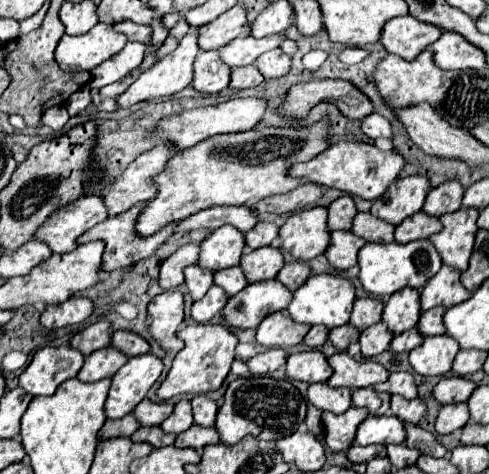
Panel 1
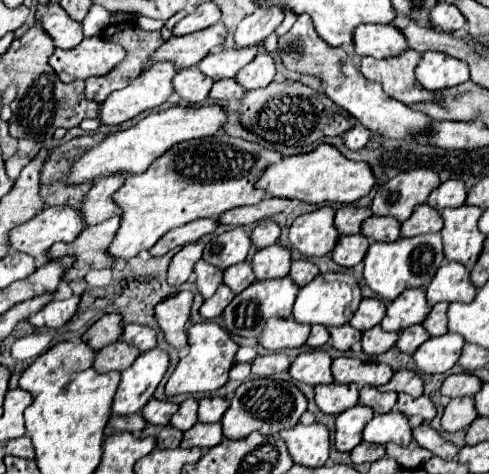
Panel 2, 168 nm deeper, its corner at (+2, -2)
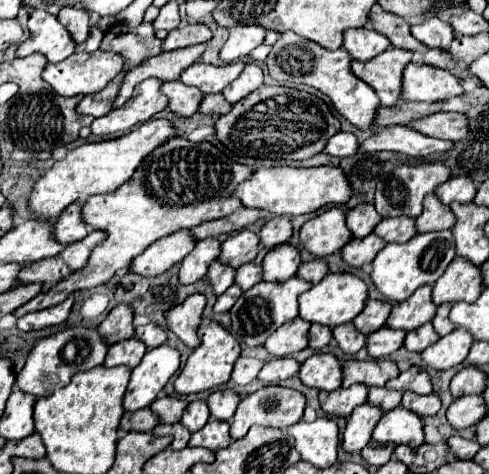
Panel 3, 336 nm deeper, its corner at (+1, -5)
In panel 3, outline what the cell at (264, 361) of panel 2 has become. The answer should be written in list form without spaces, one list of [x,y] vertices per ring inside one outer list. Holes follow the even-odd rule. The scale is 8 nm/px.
[[[281,357],[281,359],[271,359],[263,365],[263,369],[259,371],[257,379],[263,383],[275,383],[281,379],[289,379],[291,375],[295,375],[299,371],[299,363],[291,357]]]

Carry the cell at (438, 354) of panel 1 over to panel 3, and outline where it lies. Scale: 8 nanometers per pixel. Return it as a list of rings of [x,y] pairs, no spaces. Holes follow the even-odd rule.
[[[455,329],[453,333],[441,337],[437,343],[427,347],[421,353],[421,357],[425,365],[445,371],[445,369],[459,365],[467,357],[471,343],[473,343],[473,337],[469,337],[465,329]]]

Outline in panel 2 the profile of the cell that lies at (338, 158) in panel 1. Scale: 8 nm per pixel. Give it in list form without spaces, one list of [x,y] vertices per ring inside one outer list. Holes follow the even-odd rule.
[[[322,144],[314,152],[288,156],[284,158],[284,162],[268,166],[268,170],[264,170],[264,174],[256,182],[256,188],[262,188],[274,198],[290,198],[306,204],[320,204],[320,202],[352,204],[364,198],[372,190],[374,182],[376,182],[374,174],[372,170],[368,170],[366,162],[348,160],[334,146]]]

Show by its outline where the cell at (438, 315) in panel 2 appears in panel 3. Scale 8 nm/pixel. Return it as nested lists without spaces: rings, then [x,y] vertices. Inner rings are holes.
[[[443,303],[437,307],[437,315],[433,319],[433,327],[439,335],[447,335],[455,329],[455,325],[449,321],[449,311],[451,311],[451,303]]]

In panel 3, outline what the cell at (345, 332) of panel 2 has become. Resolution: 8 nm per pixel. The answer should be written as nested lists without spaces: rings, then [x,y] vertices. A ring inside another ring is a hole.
[[[345,323],[333,329],[333,337],[339,343],[339,349],[347,355],[355,355],[359,349],[365,347],[367,337],[355,329],[353,323]]]

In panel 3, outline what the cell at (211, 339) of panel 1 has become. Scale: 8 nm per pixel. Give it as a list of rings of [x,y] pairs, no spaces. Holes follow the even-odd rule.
[[[209,323],[209,325],[201,325],[199,331],[197,331],[199,339],[201,339],[201,345],[189,355],[183,371],[179,373],[179,377],[175,379],[175,393],[179,395],[189,395],[189,393],[199,393],[199,391],[207,391],[207,389],[213,389],[213,387],[219,387],[219,385],[225,385],[231,377],[231,371],[233,371],[233,363],[237,361],[239,357],[239,343],[235,341],[235,337],[225,331],[219,323]]]

